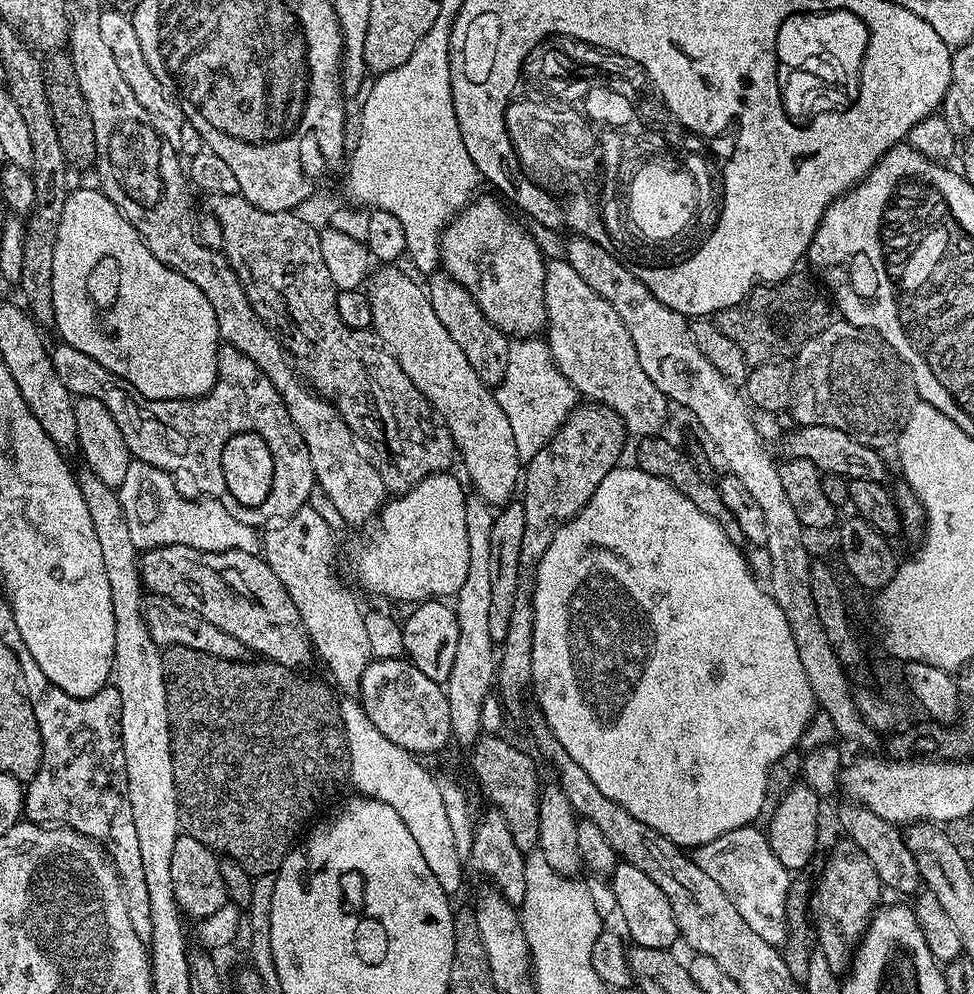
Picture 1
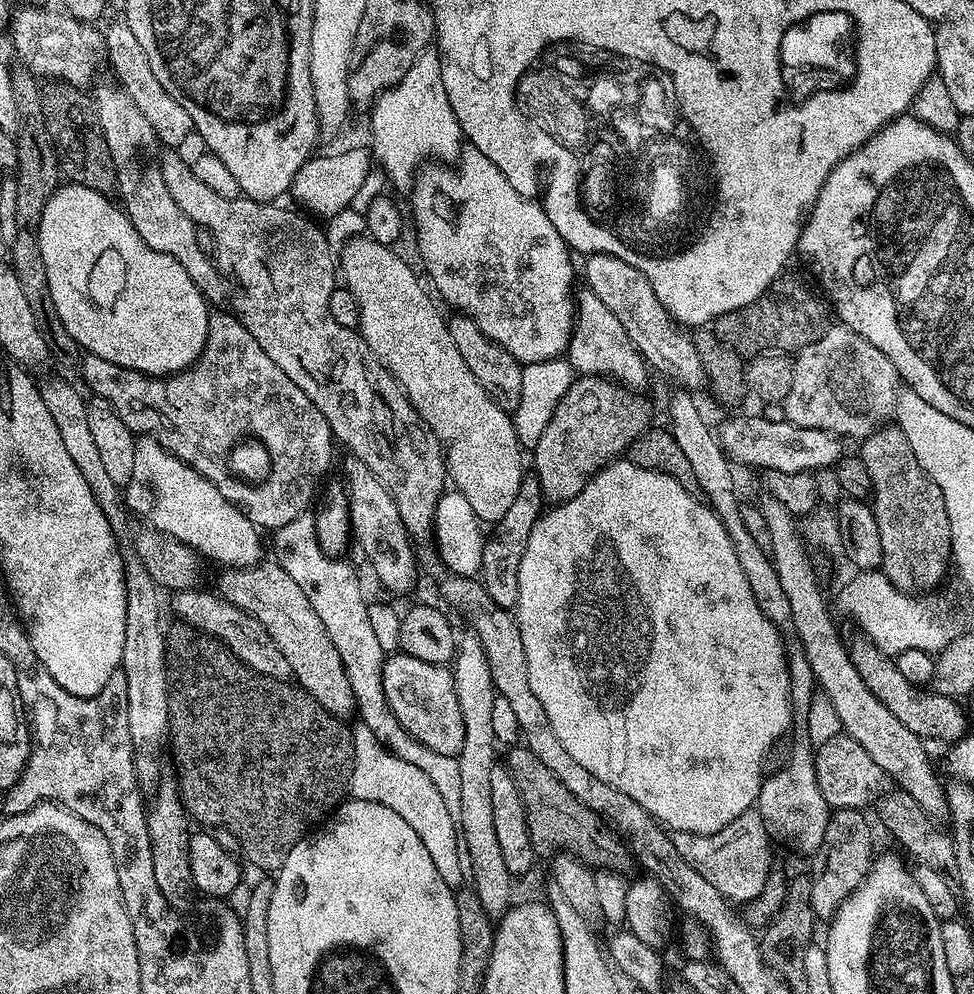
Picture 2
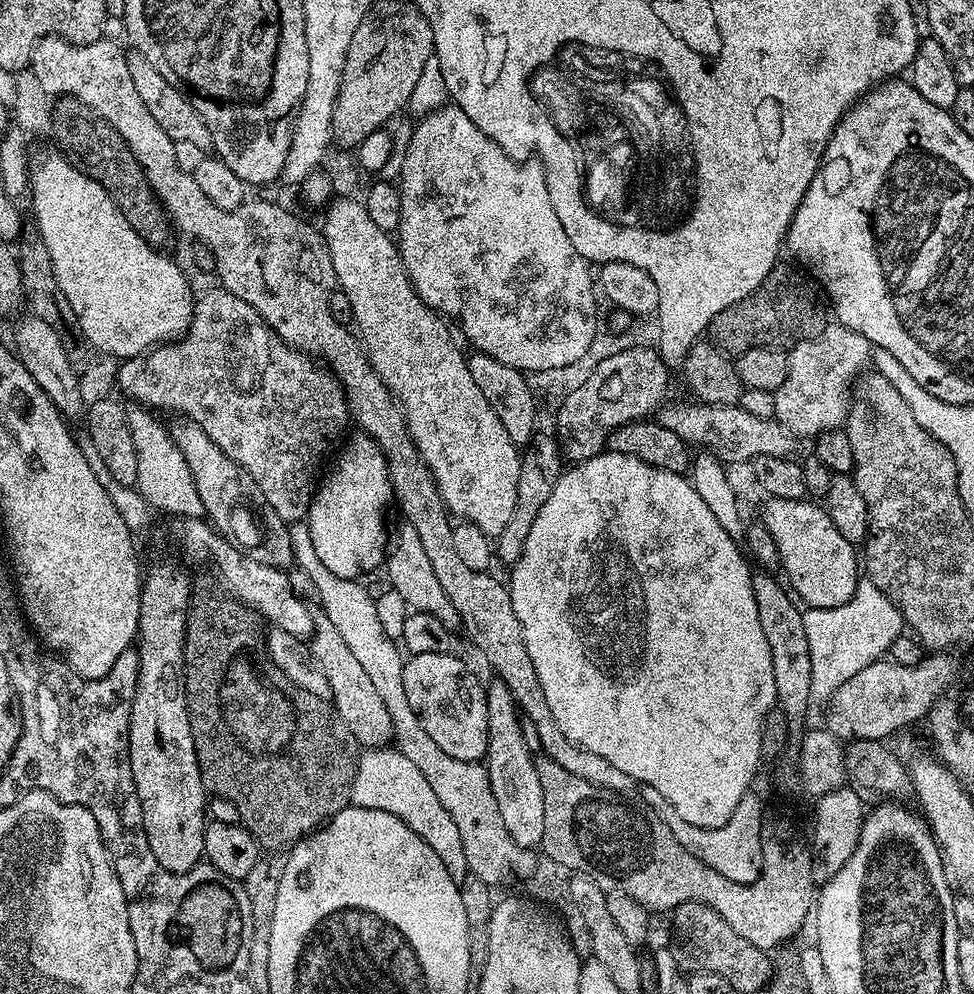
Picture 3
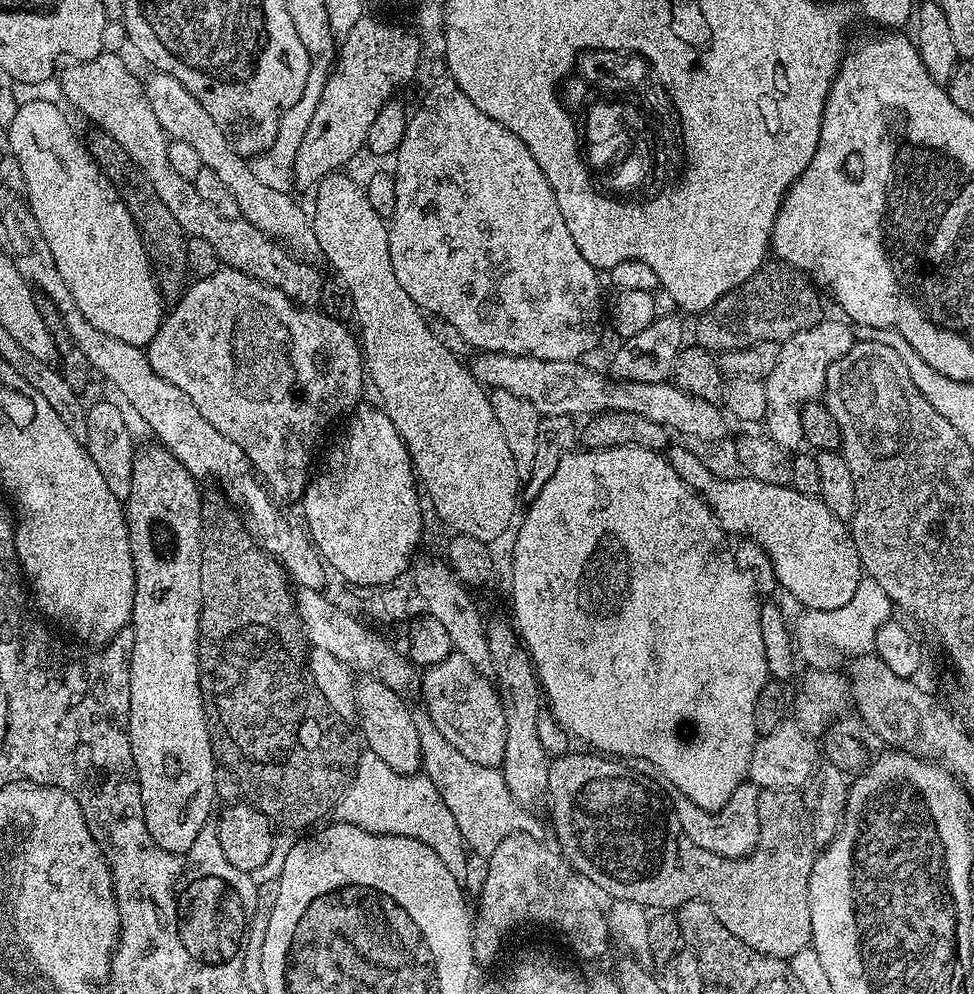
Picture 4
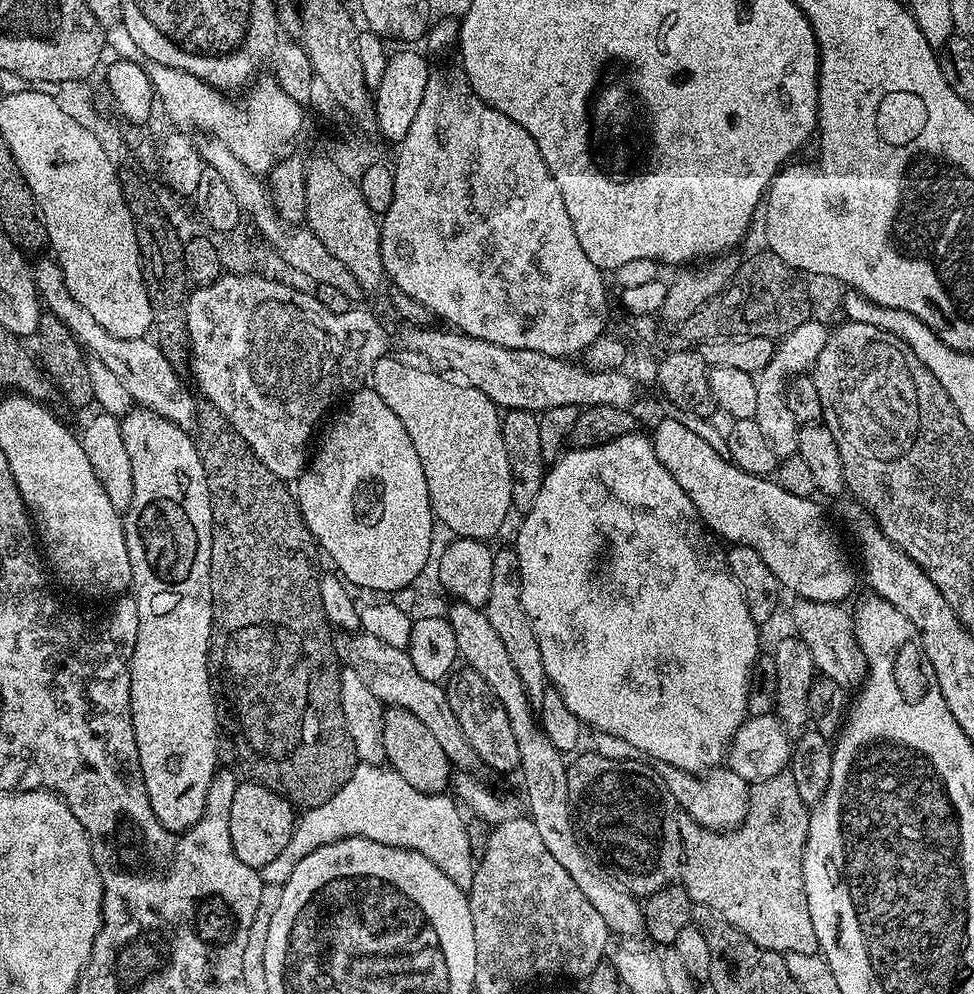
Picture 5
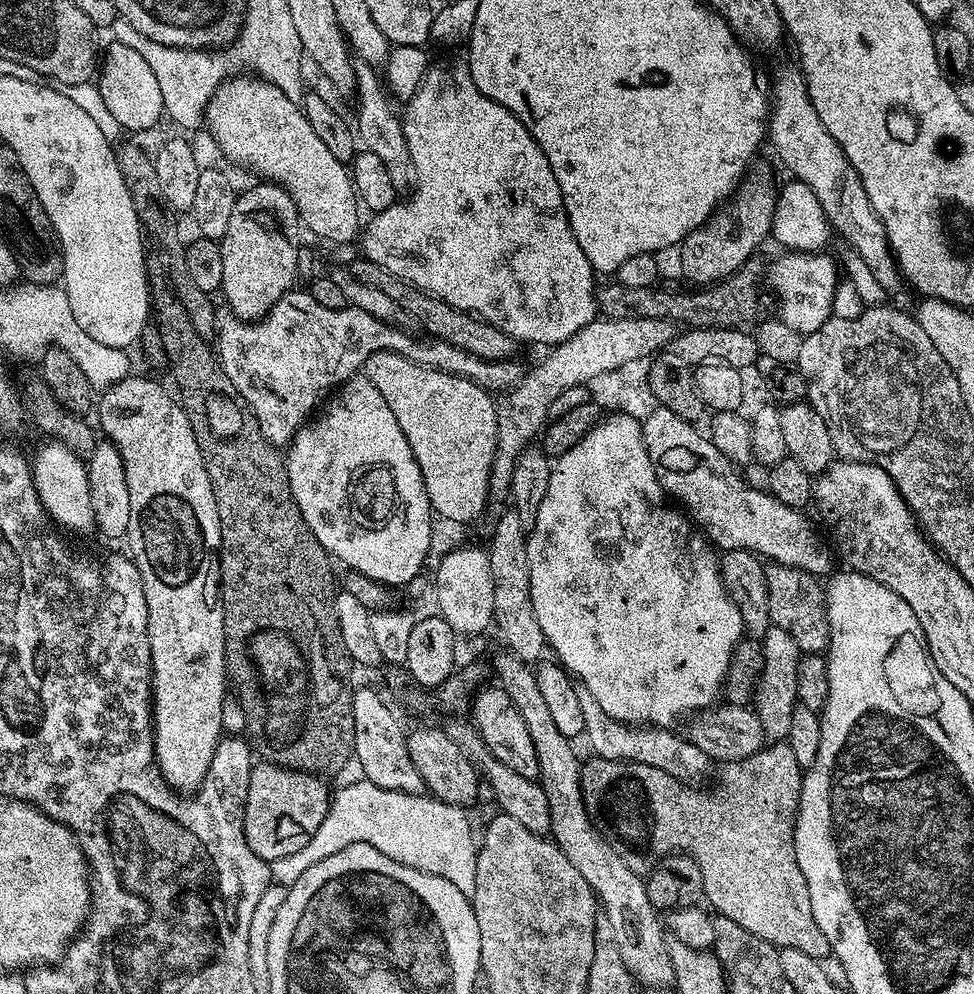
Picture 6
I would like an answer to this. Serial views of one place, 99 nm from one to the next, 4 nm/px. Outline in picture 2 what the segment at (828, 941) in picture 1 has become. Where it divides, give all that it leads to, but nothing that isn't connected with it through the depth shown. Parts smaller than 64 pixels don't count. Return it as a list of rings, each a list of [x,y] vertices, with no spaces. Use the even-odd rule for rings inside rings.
[[[838,808],[828,817],[826,835],[822,837],[822,846],[811,857],[812,870],[810,877],[812,889],[809,902],[813,914],[824,922],[831,921],[837,910],[854,894],[854,890],[868,876],[872,868],[874,851],[872,852],[872,828],[868,825],[865,813],[859,808]]]

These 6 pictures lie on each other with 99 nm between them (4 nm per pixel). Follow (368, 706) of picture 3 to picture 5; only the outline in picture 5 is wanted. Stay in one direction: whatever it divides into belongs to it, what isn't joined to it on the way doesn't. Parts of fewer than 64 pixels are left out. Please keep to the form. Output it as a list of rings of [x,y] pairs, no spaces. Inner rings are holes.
[[[385,707],[384,729],[382,730],[384,756],[387,767],[393,768],[414,790],[422,790],[435,796],[447,793],[454,780],[454,767],[445,751],[438,746],[437,739],[409,710]]]

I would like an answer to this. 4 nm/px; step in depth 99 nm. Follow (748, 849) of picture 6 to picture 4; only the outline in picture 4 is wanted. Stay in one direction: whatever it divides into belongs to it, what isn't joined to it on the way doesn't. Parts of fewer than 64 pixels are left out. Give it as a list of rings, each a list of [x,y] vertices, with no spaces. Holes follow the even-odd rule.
[[[569,750],[564,756],[555,757],[548,766],[548,791],[546,793],[546,804],[552,807],[552,828],[556,831],[555,847],[561,856],[568,861],[568,864],[579,876],[584,877],[593,889],[602,891],[612,900],[629,900],[638,906],[649,910],[675,910],[682,906],[682,902],[691,900],[701,900],[718,914],[718,922],[734,934],[746,946],[758,950],[767,956],[773,956],[779,960],[788,960],[798,950],[809,947],[812,943],[812,923],[810,922],[810,874],[814,870],[814,862],[818,855],[818,845],[812,841],[812,819],[804,805],[803,795],[799,791],[790,788],[766,788],[763,789],[758,798],[758,842],[756,848],[749,856],[743,856],[741,860],[731,860],[725,856],[712,854],[710,850],[702,850],[702,846],[694,846],[690,838],[682,830],[680,823],[676,821],[675,815],[666,811],[666,800],[660,797],[660,792],[644,776],[639,776],[636,772],[631,772],[627,768],[627,763],[621,762],[616,758],[609,758],[604,754],[593,754],[588,752],[576,752]]]

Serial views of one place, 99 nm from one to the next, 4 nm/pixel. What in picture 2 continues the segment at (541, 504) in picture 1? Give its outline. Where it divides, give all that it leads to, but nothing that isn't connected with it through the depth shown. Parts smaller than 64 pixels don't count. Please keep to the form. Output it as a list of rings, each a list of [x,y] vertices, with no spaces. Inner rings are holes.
[[[580,376],[573,379],[562,402],[558,402],[554,414],[550,414],[550,422],[546,422],[542,438],[538,438],[538,442],[534,445],[533,452],[536,452],[532,456],[533,462],[536,463],[534,474],[540,479],[545,501],[555,506],[577,496],[606,465],[623,457],[628,447],[643,432],[653,427],[653,424],[652,404],[639,391],[629,390],[607,376]]]

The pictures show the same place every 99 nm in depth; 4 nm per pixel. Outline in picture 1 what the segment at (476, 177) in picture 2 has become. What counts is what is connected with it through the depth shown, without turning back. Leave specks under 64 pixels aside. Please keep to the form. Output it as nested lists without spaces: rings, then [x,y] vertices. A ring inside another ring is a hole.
[[[495,195],[473,199],[472,203],[458,213],[440,235],[440,259],[443,271],[454,278],[478,302],[478,310],[498,326],[498,330],[509,338],[532,338],[545,331],[548,315],[544,301],[544,279],[546,257],[540,251],[536,237],[527,227],[523,228],[502,205]]]

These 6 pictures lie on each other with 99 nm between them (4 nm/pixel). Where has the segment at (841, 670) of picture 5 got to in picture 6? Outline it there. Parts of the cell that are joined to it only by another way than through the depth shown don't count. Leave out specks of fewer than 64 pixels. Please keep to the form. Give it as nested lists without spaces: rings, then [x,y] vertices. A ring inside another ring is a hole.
[[[769,563],[766,567],[766,586],[770,594],[770,618],[775,627],[786,630],[798,642],[801,653],[823,653],[828,646],[828,605],[821,581],[808,572],[800,572],[785,564]]]

